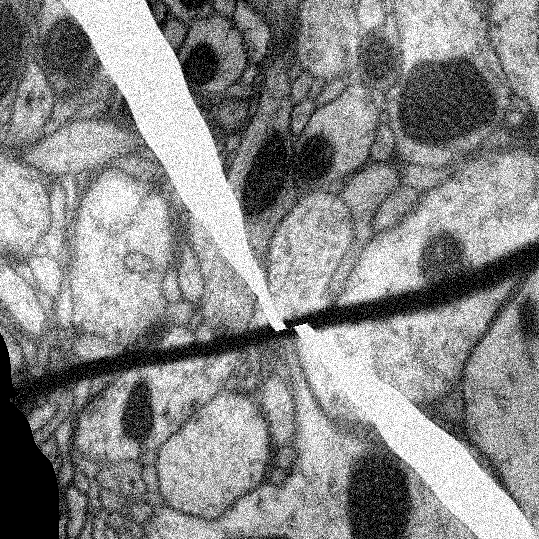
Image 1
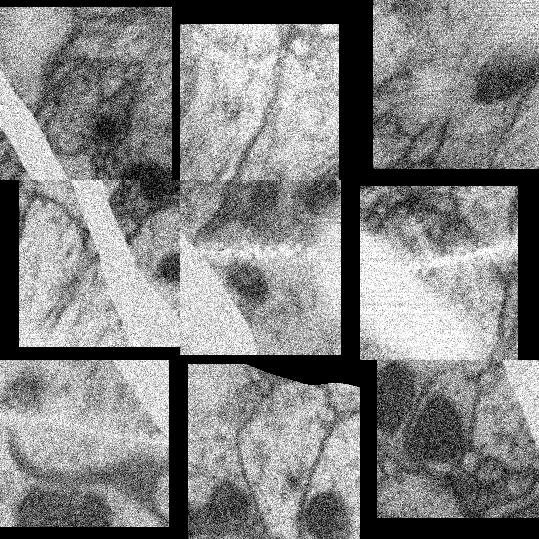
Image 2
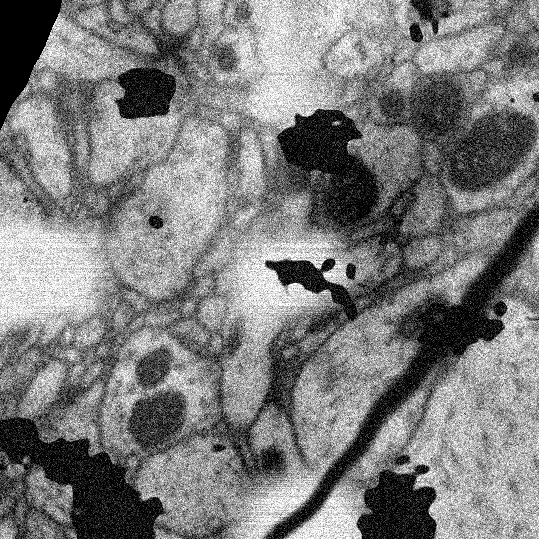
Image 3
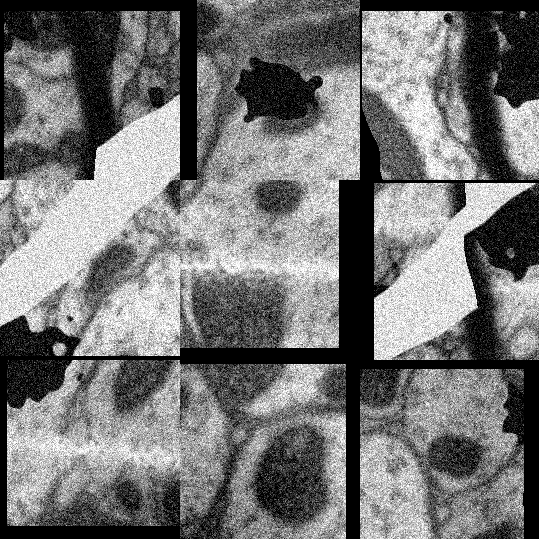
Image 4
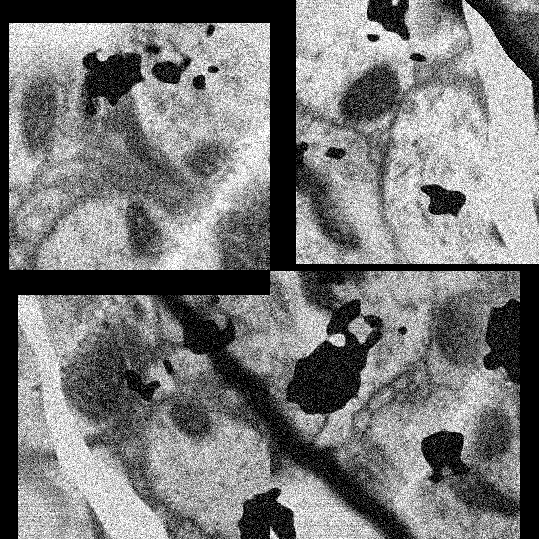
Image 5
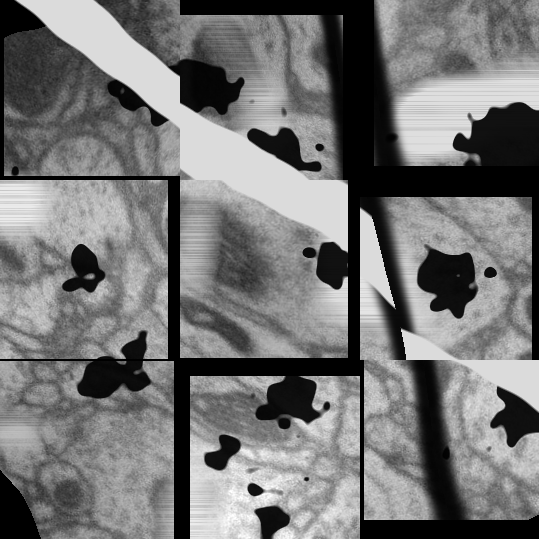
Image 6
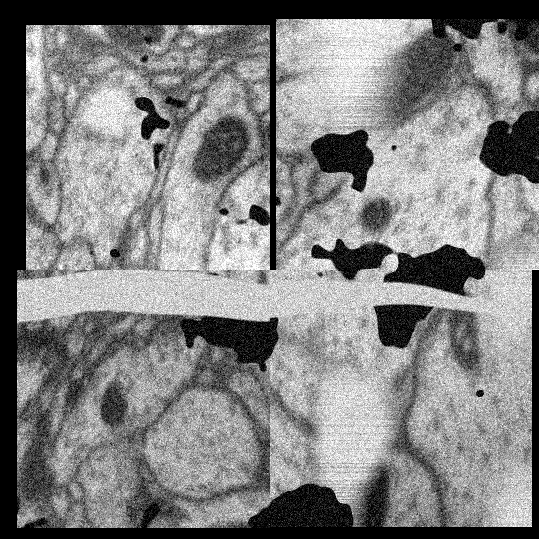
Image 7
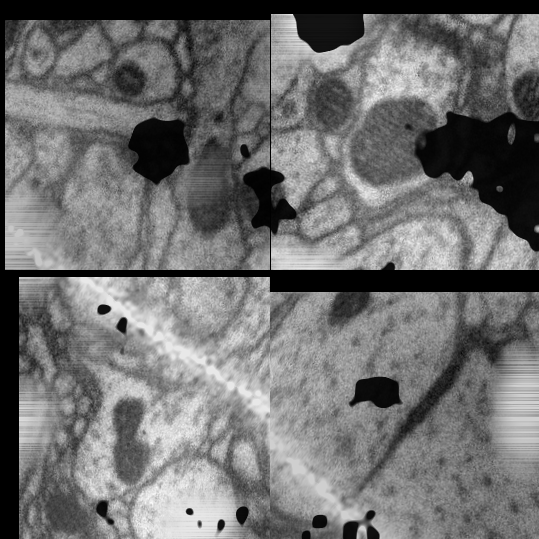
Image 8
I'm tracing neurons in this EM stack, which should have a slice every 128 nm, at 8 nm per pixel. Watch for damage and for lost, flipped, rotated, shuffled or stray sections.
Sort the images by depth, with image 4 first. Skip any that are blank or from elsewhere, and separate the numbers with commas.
4, 5, 6, 2, 7, 1, 8, 3

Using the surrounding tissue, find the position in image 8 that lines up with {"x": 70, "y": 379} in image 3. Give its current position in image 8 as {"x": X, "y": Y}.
{"x": 60, "y": 431}

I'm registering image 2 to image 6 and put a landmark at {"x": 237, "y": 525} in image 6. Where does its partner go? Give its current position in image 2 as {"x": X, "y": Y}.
{"x": 427, "y": 503}

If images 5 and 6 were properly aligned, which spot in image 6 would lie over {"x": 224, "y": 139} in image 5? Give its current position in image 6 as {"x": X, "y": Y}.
{"x": 309, "y": 148}

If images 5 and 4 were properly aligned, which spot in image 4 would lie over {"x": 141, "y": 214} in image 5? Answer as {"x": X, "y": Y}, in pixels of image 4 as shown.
{"x": 295, "y": 63}

